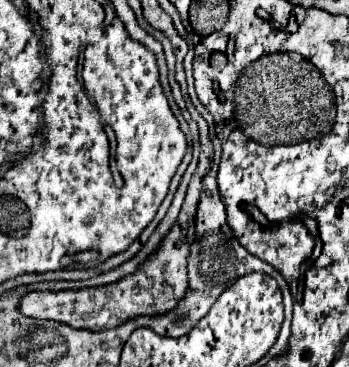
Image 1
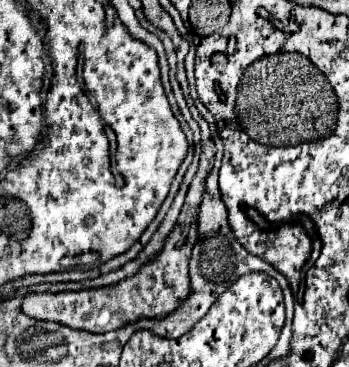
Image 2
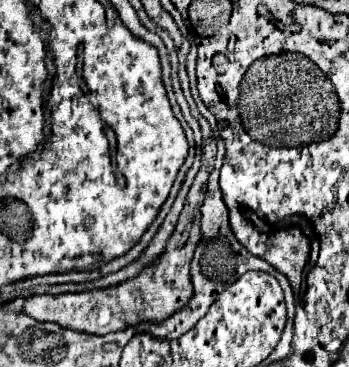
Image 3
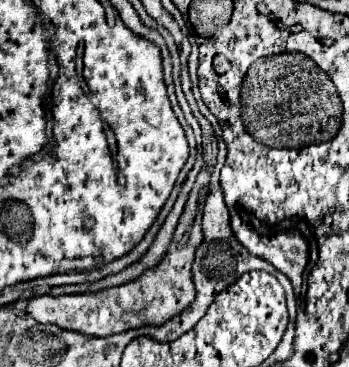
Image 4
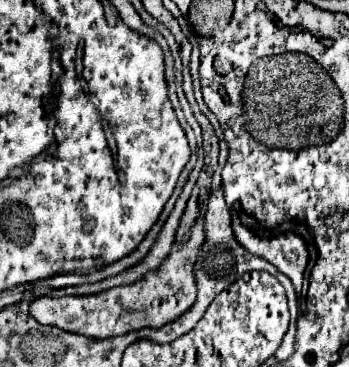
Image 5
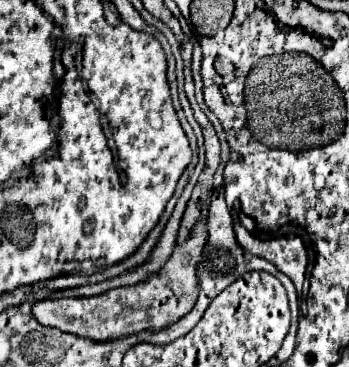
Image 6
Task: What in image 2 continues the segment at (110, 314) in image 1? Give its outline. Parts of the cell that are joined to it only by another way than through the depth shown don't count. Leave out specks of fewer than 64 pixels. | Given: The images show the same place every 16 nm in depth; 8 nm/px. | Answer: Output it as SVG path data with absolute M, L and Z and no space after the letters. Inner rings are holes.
M200 120L200 128L202 128L200 168L188 188L186 202L182 206L182 212L178 216L176 226L172 228L172 232L168 234L168 238L164 242L164 248L152 260L148 260L134 276L130 276L118 284L90 288L90 290L78 290L78 292L58 292L58 294L34 292L34 294L28 294L22 300L22 312L26 316L36 318L36 320L54 320L54 322L66 324L76 330L108 332L108 330L120 328L126 322L134 322L144 316L148 316L148 318L166 316L168 312L178 308L178 304L190 292L188 258L190 258L192 244L196 242L196 212L198 212L198 204L202 198L202 182L212 168L212 156L214 156L214 142L210 140L208 124L204 120Z

